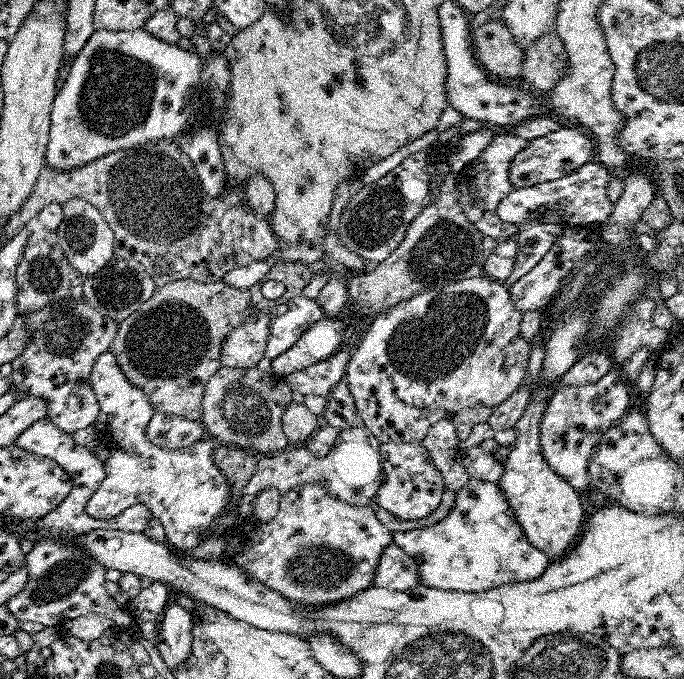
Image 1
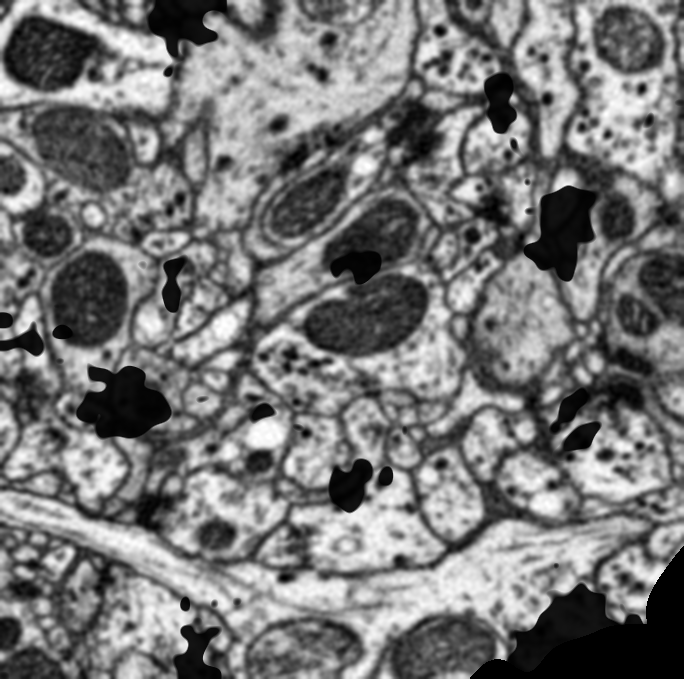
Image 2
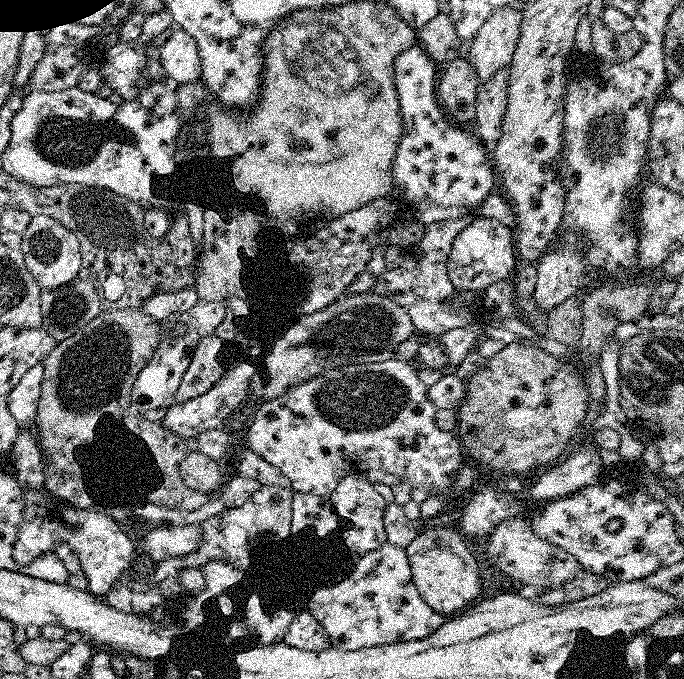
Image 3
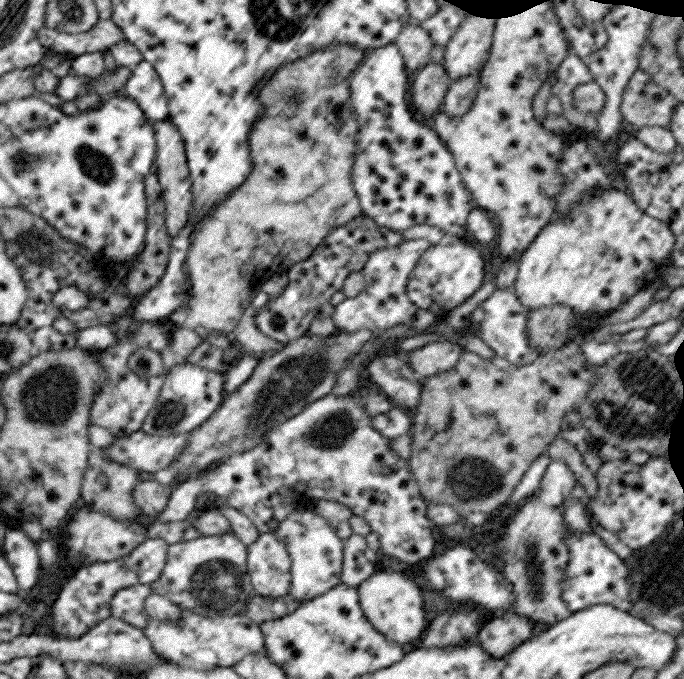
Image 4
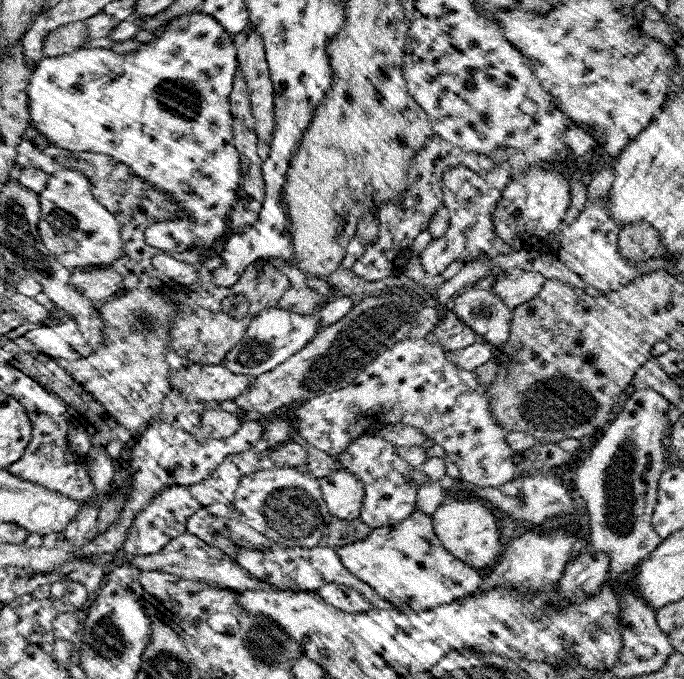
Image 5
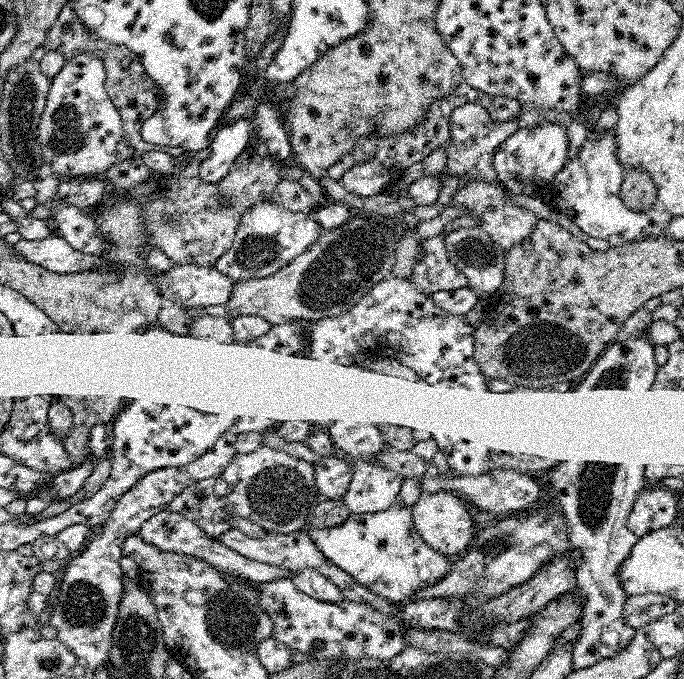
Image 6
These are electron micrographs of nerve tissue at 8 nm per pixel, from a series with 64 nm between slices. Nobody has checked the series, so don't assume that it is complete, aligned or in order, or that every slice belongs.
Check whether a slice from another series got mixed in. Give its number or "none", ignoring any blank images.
none

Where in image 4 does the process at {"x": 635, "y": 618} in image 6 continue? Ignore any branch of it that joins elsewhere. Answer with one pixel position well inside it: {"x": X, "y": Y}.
{"x": 611, "y": 675}

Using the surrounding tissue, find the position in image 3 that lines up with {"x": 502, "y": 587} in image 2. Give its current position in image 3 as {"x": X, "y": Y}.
{"x": 504, "y": 665}

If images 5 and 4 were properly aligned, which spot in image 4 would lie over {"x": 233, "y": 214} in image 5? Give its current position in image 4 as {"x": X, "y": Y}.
{"x": 135, "y": 275}

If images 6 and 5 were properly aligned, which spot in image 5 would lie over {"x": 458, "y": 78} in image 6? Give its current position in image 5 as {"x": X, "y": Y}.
{"x": 432, "y": 134}

